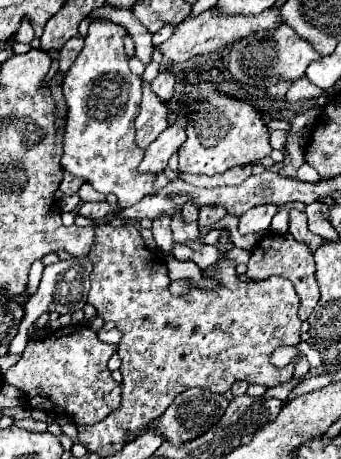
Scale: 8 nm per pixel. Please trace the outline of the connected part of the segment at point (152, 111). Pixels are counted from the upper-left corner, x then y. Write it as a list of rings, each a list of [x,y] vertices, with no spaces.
[[[142,83],[142,103],[140,113],[136,117],[136,143],[145,149],[160,133],[168,127],[168,111],[158,97],[154,97],[154,91],[150,89],[150,83]]]

